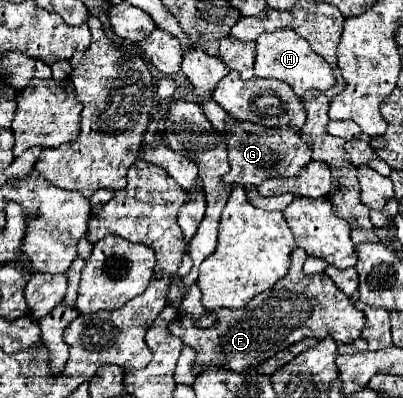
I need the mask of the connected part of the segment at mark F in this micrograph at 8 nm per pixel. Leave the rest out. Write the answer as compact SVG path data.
M303 248L293 250L291 268L273 290L255 296L245 308L217 310L217 324L213 328L193 326L185 316L177 316L169 330L183 340L183 344L197 350L199 370L207 364L227 366L233 372L245 372L249 366L259 366L275 352L287 348L287 344L299 342L301 338L325 338L331 336L337 342L353 342L365 328L365 314L353 306L351 298L345 296L325 274L303 274L301 260L307 256Z

